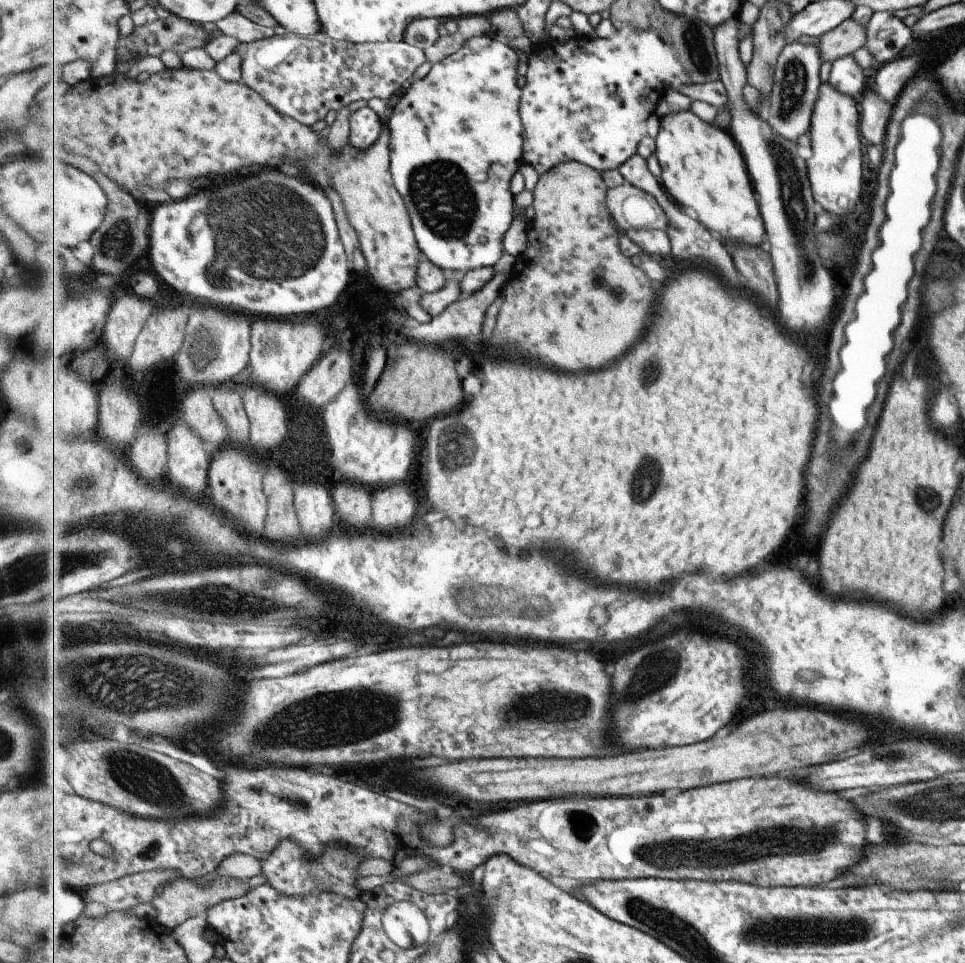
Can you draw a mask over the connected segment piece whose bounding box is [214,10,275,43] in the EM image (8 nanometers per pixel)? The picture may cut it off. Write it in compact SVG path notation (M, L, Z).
M238 10L231 16L214 22L217 28L228 36L235 36L241 43L259 42L260 40L275 36L273 28L267 28L259 23L253 22L250 18L243 16Z

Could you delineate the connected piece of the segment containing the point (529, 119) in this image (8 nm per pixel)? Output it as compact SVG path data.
M627 24L623 30L617 30L617 34L609 36L609 38L587 39L585 36L576 35L573 39L565 42L550 38L543 44L534 46L529 52L528 58L528 70L525 75L526 83L522 87L522 120L525 126L523 154L525 155L525 162L530 163L540 175L545 174L557 165L571 161L582 162L600 173L621 168L637 154L637 146L639 146L641 139L648 136L647 118L651 114L657 113L659 102L662 101L663 96L677 92L676 89L680 85L692 84L689 74L683 68L683 64L678 59L674 47L665 42L659 36L657 30L639 30L631 24Z

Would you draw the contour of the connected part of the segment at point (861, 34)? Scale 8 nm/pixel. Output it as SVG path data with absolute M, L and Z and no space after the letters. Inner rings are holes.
M853 18L845 19L835 28L818 37L819 58L832 63L833 60L849 55L865 44L865 26Z

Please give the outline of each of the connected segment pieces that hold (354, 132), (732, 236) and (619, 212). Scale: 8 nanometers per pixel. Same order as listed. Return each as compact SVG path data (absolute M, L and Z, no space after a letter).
M363 107L351 115L351 146L357 150L370 149L379 140L383 130L381 118L369 107Z
M687 110L660 119L655 143L656 158L662 169L659 180L678 205L693 208L711 232L721 234L725 244L763 244L765 222L747 174L746 157L728 130L704 122Z
M629 181L607 190L607 206L621 232L630 228L657 229L667 233L669 219L661 204Z

